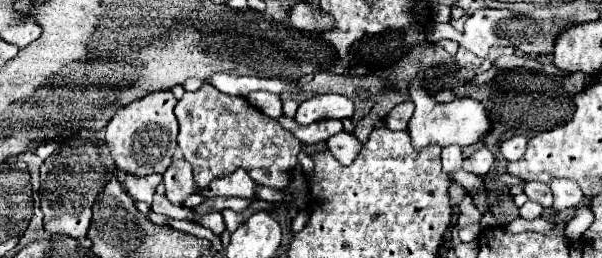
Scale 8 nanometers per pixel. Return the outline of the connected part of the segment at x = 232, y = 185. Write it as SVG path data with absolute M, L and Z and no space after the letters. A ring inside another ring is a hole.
M235 170L235 174L229 174L229 178L215 178L201 190L201 196L211 198L211 196L243 196L243 198L253 198L255 182L245 174L245 170Z

